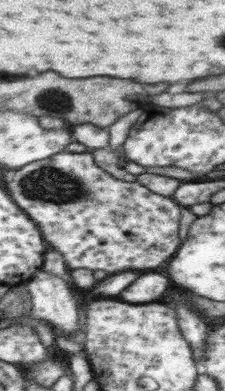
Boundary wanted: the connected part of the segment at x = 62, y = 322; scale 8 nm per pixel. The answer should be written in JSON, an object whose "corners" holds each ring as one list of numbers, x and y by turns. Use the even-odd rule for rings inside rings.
{"corners":[[41,269,29,282,29,289,33,301,30,318,49,321,57,334,68,337,75,336,82,328,84,314,79,304,83,302,77,302,65,278]]}

